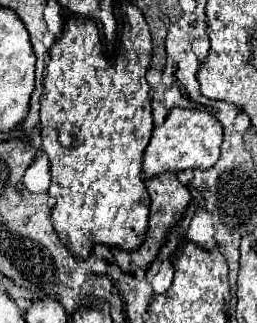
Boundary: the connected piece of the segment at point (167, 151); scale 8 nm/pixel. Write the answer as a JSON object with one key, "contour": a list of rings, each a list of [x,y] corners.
{"contour":[[[172,109],[160,127],[154,127],[152,139],[144,151],[144,175],[178,173],[186,169],[210,169],[220,157],[222,125],[214,115],[200,109]]]}

